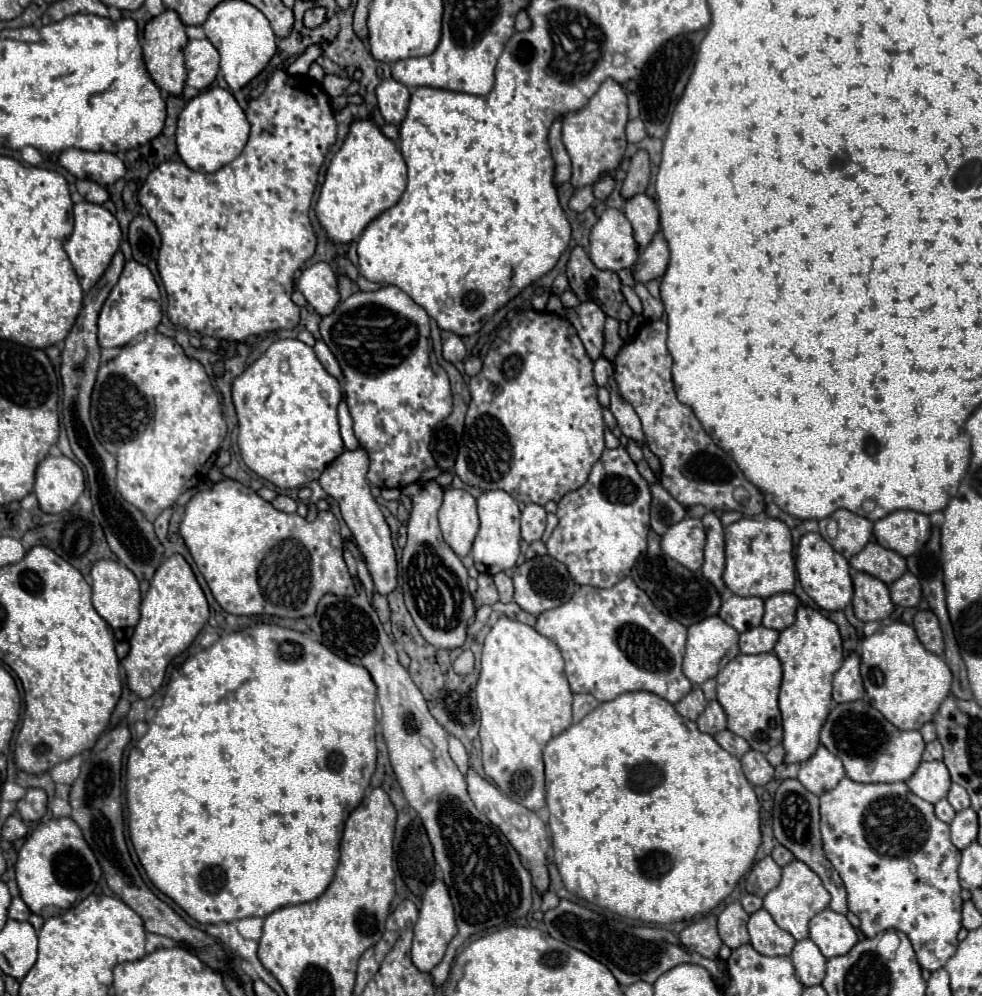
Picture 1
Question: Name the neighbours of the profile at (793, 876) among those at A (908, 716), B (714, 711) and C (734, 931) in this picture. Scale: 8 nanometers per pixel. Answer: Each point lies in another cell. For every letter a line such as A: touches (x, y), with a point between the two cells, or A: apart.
A: apart
B: apart
C: apart

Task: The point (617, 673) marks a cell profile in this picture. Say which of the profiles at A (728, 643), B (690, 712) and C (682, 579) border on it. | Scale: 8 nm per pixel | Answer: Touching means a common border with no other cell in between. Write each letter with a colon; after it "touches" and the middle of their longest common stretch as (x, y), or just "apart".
A: touches (683, 659)
B: touches (685, 695)
C: touches (658, 606)

